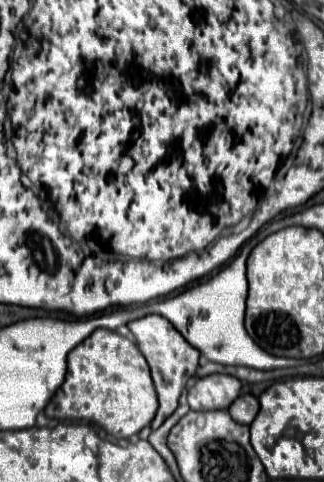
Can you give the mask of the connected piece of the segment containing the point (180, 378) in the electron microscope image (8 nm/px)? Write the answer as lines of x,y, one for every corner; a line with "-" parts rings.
148,314
144,318
138,318
138,320
132,320
128,324
130,332
136,336
136,344
142,352
142,356
146,358
150,370
152,370
152,380
154,380
154,388
156,388
156,394
158,394
158,412
156,412
156,418
152,420
152,430
156,430
178,406
178,398
182,394
182,388
188,384
188,380
196,374
196,368
198,368
198,356
200,352
190,346
182,334
176,332
176,328
162,316
158,314

